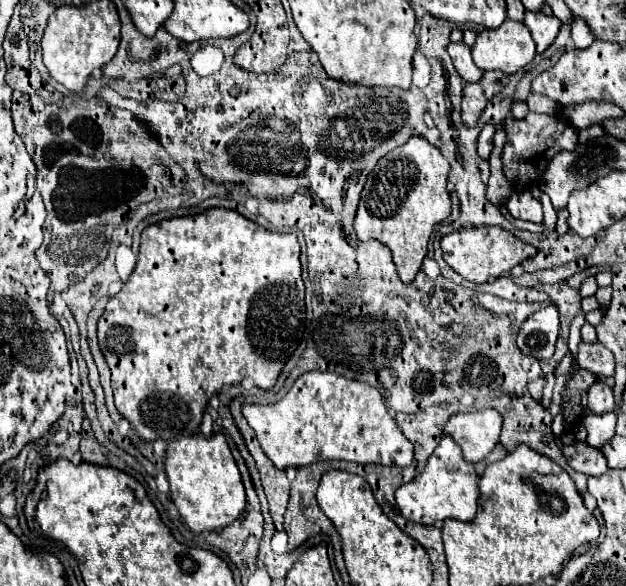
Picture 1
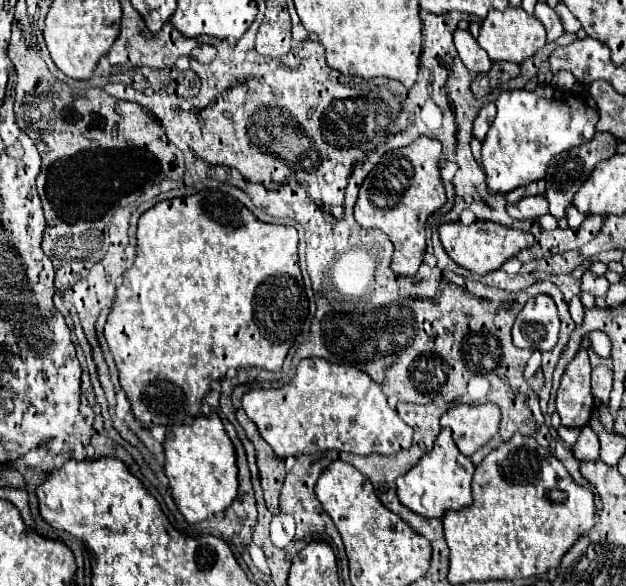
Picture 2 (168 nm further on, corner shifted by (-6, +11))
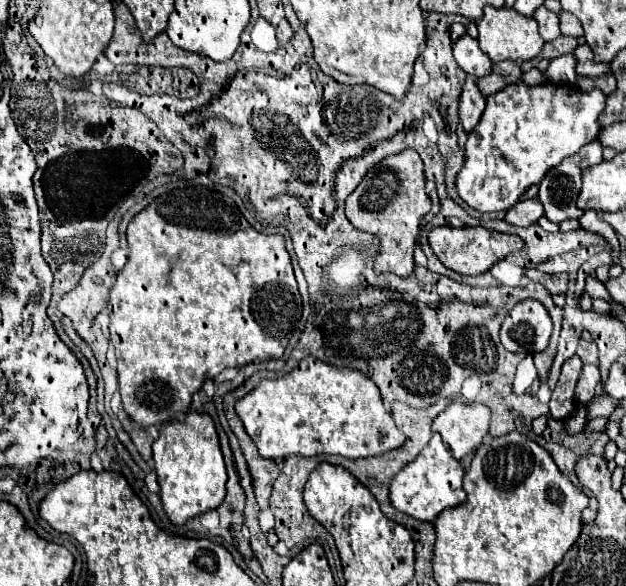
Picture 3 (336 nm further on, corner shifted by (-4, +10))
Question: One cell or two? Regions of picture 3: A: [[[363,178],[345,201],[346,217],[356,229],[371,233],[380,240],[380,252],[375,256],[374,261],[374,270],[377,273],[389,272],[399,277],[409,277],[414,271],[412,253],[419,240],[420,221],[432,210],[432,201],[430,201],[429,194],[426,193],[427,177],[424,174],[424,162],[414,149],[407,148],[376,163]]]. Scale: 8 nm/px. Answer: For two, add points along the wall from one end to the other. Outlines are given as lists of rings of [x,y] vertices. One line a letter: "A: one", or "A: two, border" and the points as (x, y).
A: one

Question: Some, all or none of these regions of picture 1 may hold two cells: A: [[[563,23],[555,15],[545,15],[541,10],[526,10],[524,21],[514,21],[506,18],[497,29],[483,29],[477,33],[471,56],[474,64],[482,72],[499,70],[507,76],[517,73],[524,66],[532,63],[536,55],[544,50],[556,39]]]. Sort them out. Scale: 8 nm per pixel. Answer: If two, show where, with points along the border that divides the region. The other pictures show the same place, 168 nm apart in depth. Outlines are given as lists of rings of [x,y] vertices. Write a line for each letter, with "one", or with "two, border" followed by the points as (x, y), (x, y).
A: two, border (523, 22), (533, 39), (537, 54)

